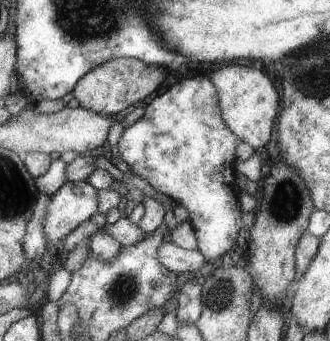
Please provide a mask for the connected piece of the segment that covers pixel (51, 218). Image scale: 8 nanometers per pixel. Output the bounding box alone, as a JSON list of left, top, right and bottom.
[44,181,99,243]

